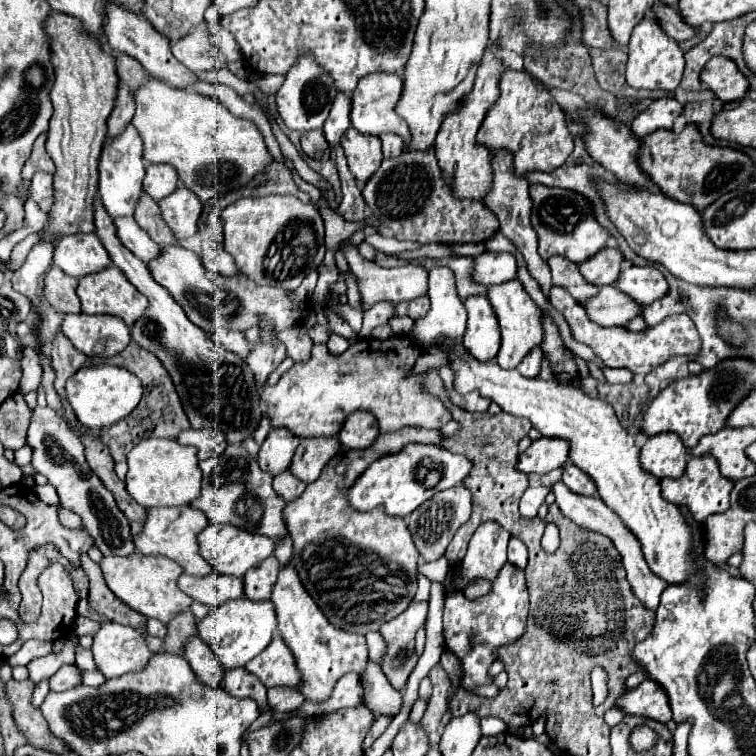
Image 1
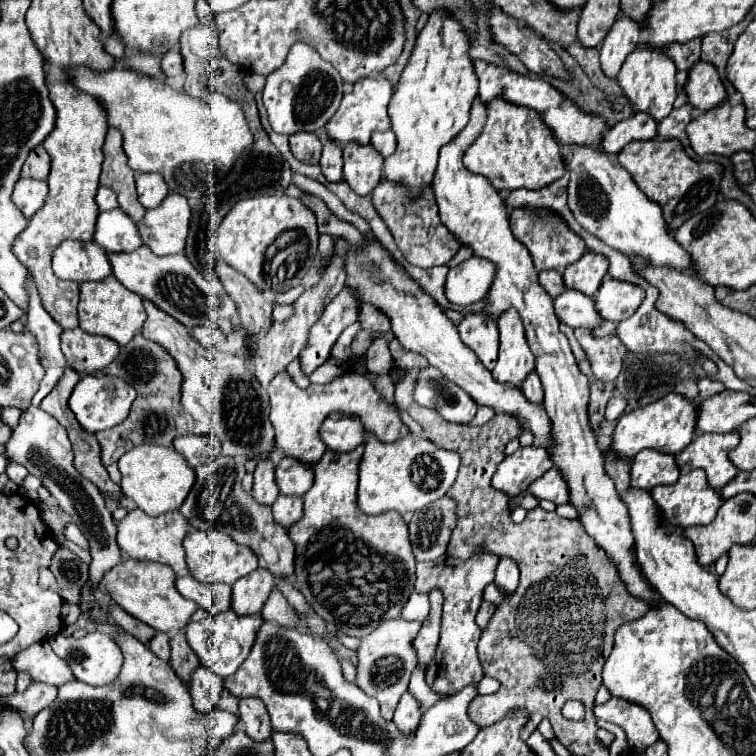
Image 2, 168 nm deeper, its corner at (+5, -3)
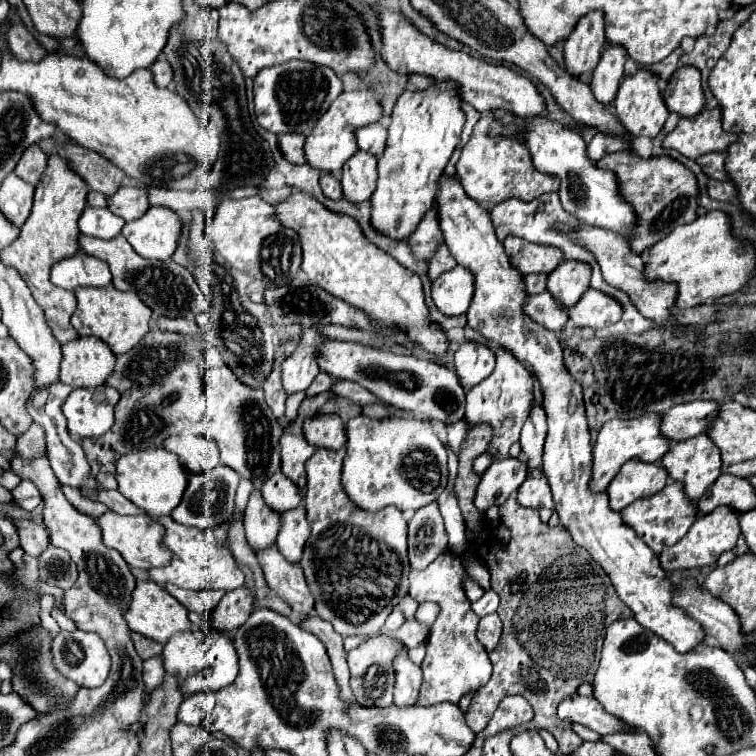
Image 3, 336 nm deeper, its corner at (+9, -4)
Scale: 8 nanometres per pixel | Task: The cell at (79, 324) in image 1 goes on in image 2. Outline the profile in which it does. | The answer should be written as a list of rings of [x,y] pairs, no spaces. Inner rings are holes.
[[[77,327],[61,333],[61,351],[67,359],[67,367],[75,369],[79,375],[93,375],[119,355],[119,345],[109,337],[91,335]]]

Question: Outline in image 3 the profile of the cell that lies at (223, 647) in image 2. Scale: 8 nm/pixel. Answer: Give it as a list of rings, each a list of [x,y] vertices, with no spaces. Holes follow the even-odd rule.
[[[185,630],[177,632],[169,638],[169,642],[163,648],[165,658],[165,670],[167,674],[177,674],[181,682],[181,692],[185,696],[195,692],[215,692],[225,686],[229,686],[239,672],[237,664],[237,650],[233,646],[233,634],[231,632],[219,632],[219,630]]]

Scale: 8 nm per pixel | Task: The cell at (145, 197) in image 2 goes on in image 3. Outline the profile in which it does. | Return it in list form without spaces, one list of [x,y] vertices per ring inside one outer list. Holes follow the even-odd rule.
[[[127,184],[121,190],[117,190],[117,194],[113,194],[109,198],[109,210],[113,210],[113,214],[121,216],[125,222],[137,220],[141,218],[149,208],[149,198],[147,198],[147,190]]]

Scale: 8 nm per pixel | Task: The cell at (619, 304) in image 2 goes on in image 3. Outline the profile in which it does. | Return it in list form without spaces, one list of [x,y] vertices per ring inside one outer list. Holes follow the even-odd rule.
[[[589,288],[581,296],[581,300],[573,308],[569,308],[569,318],[573,320],[575,326],[581,328],[587,326],[593,330],[615,324],[621,320],[621,316],[623,316],[621,304],[615,298],[593,288]]]

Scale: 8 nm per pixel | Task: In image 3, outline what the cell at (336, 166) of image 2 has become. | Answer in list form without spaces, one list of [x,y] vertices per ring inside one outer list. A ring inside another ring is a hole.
[[[323,172],[323,174],[321,174],[321,190],[323,190],[329,198],[341,198],[341,196],[343,196],[339,180],[337,180],[333,174],[329,174],[329,172]]]

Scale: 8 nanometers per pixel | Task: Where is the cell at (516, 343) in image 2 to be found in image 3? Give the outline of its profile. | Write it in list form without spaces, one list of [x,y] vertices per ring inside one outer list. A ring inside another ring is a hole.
[[[497,346],[497,366],[489,378],[467,390],[467,412],[465,418],[469,424],[487,422],[495,426],[493,442],[489,444],[489,452],[493,452],[495,460],[509,456],[509,446],[519,440],[521,426],[529,416],[529,406],[533,402],[533,378],[529,370],[509,352],[507,348]]]

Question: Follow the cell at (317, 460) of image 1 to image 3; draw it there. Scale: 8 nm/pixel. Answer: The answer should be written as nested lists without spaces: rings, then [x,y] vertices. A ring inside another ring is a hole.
[[[275,472],[263,486],[261,486],[263,498],[265,502],[277,510],[277,512],[285,512],[289,508],[295,508],[301,504],[303,492],[299,492],[299,486],[293,486],[293,482],[289,478],[285,478],[285,474]]]

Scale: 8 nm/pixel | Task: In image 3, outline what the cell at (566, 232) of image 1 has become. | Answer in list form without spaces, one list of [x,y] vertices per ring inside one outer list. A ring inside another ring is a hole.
[[[509,234],[503,244],[505,244],[505,250],[511,254],[515,266],[519,266],[521,274],[533,274],[533,272],[549,274],[563,260],[563,254],[559,248],[527,244],[523,238],[517,238],[513,234]]]

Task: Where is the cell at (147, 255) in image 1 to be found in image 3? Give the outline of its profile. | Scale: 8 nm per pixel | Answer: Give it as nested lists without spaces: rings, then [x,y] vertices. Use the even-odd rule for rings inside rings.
[[[87,206],[83,216],[79,218],[79,230],[83,234],[103,238],[103,240],[117,238],[121,234],[123,224],[125,224],[125,220],[121,220],[119,216],[115,216],[107,208],[91,208],[91,206]]]

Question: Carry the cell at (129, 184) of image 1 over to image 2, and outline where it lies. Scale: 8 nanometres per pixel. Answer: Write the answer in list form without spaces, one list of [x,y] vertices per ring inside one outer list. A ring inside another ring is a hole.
[[[99,187],[95,201],[99,205],[99,211],[109,211],[109,209],[117,209],[119,207],[115,191],[111,191],[109,187]]]

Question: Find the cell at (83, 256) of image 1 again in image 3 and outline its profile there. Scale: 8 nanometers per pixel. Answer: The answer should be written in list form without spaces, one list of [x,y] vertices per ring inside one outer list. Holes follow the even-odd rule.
[[[77,252],[53,264],[51,282],[67,290],[75,290],[77,286],[107,286],[111,284],[111,272],[109,266],[95,256]]]

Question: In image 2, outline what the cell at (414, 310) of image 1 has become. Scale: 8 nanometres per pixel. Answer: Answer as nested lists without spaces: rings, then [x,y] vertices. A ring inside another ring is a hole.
[[[359,305],[359,323],[363,329],[369,331],[377,331],[377,333],[387,333],[391,329],[391,323],[385,319],[385,315],[381,315],[379,309],[375,309],[373,305]]]

